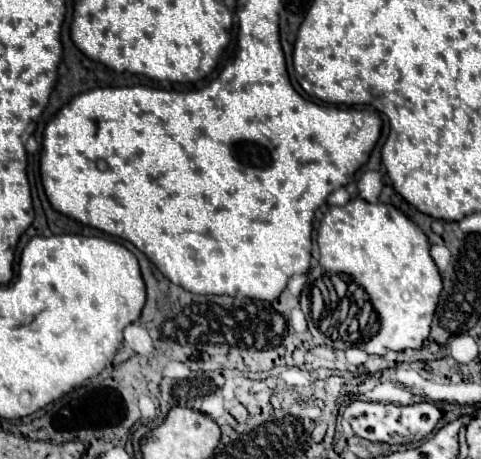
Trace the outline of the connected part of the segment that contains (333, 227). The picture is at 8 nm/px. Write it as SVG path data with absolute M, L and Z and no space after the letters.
M354 198L344 206L330 206L318 228L318 248L318 262L326 274L332 274L334 286L328 286L328 292L322 292L320 298L314 298L310 290L302 292L300 298L308 328L316 342L338 350L358 346L368 354L380 356L386 354L386 350L422 348L440 300L442 278L430 256L428 236L408 216L392 204L370 204L362 198Z

